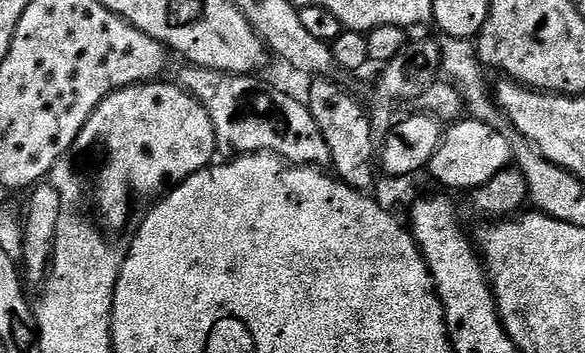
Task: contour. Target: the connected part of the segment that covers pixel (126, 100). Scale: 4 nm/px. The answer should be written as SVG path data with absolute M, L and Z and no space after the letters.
M155 80L115 90L92 112L76 143L77 153L87 154L94 158L96 165L102 166L98 187L94 190L94 206L102 217L101 229L111 232L125 228L126 217L130 214L130 190L142 198L157 199L171 184L185 182L196 172L207 169L215 161L217 148L216 132L208 112L181 86L169 86L166 80Z

